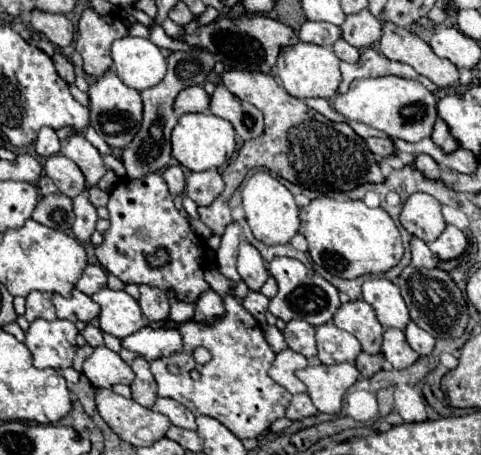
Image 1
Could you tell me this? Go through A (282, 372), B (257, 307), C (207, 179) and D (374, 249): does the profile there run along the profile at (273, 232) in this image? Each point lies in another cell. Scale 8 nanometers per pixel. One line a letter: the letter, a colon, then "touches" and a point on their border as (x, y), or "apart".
A: apart
B: apart
C: apart
D: touches (299, 221)

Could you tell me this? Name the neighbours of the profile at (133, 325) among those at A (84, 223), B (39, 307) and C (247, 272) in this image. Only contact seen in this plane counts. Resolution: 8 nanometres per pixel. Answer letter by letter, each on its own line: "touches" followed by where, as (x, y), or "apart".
A: apart
B: apart
C: apart

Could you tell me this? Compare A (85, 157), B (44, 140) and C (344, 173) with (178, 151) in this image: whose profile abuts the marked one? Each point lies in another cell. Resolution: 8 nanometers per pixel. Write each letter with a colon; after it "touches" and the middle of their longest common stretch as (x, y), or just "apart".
A: apart
B: apart
C: touches (231, 159)

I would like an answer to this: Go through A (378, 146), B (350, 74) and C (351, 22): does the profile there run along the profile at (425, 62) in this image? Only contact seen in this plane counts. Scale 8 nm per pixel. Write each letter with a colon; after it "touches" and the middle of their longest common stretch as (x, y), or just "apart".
A: apart
B: touches (402, 62)
C: touches (380, 30)

